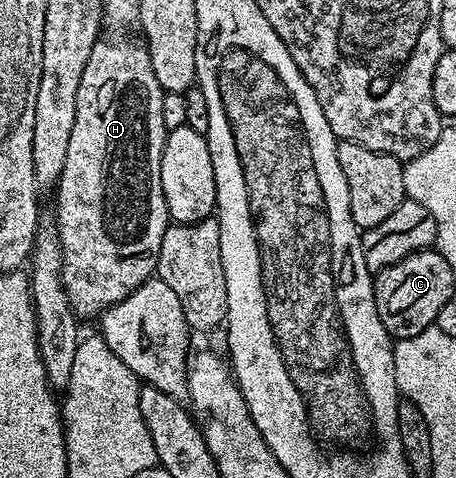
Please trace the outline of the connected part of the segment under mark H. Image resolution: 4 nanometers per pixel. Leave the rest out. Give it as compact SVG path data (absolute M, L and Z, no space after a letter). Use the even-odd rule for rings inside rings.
M103 35L92 46L92 54L88 58L88 66L84 66L84 74L80 78L80 91L76 93L76 123L72 126L72 139L68 142L68 158L64 158L64 170L58 179L56 197L58 196L58 237L62 247L62 281L68 294L68 302L74 315L101 317L116 302L120 302L132 294L145 280L151 279L157 273L160 258L160 242L164 242L164 230L171 223L170 211L164 202L164 190L160 186L160 158L164 150L166 133L164 126L164 93L160 82L156 82L156 70L152 70L152 58L145 43L137 35L109 36Z

